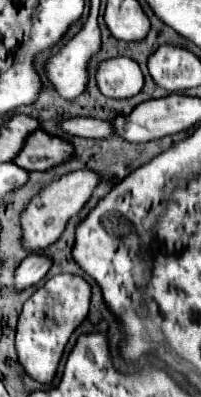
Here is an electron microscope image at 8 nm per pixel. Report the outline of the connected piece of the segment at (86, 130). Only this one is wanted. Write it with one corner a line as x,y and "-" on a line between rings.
71,117
61,121
61,129
73,137
89,137
89,139
107,139
113,137
109,121
91,119
91,117

